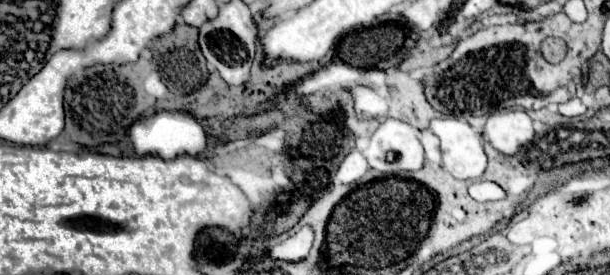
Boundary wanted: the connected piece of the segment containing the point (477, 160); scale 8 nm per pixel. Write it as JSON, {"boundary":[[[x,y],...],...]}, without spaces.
{"boundary":[[[437,117],[431,121],[431,129],[441,139],[443,163],[453,177],[463,181],[479,179],[487,169],[487,155],[481,135],[457,117]]]}

